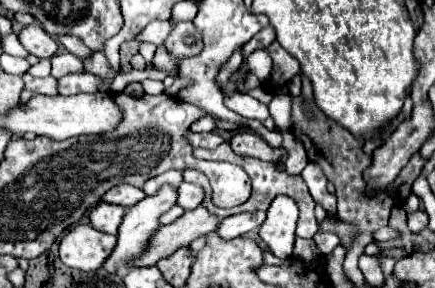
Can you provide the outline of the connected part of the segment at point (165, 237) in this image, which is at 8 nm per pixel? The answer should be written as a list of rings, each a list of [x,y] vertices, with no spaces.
[[[204,206],[184,212],[176,222],[158,228],[148,250],[134,262],[134,266],[156,264],[160,258],[166,258],[180,246],[188,246],[198,236],[216,230],[216,224],[218,224],[218,218],[212,216]]]

